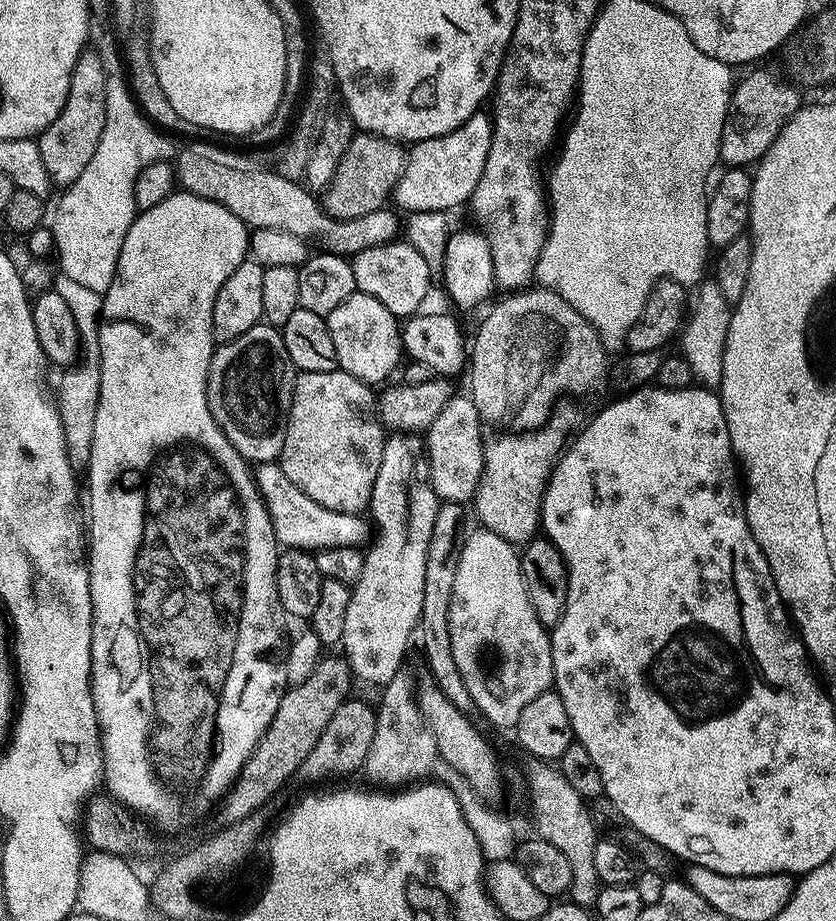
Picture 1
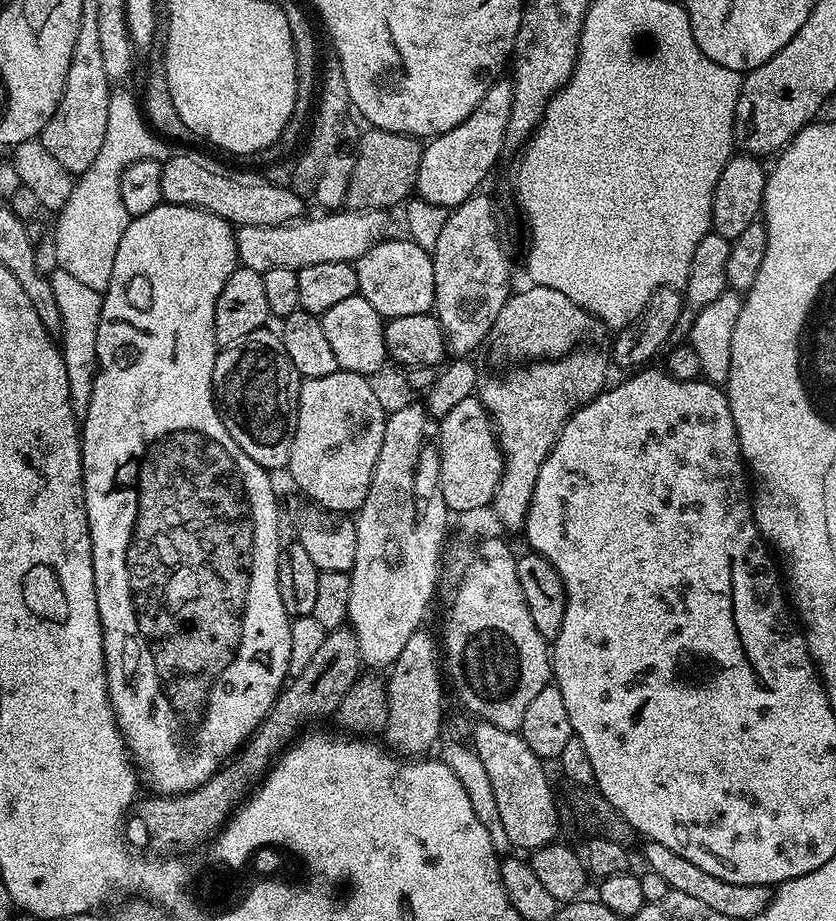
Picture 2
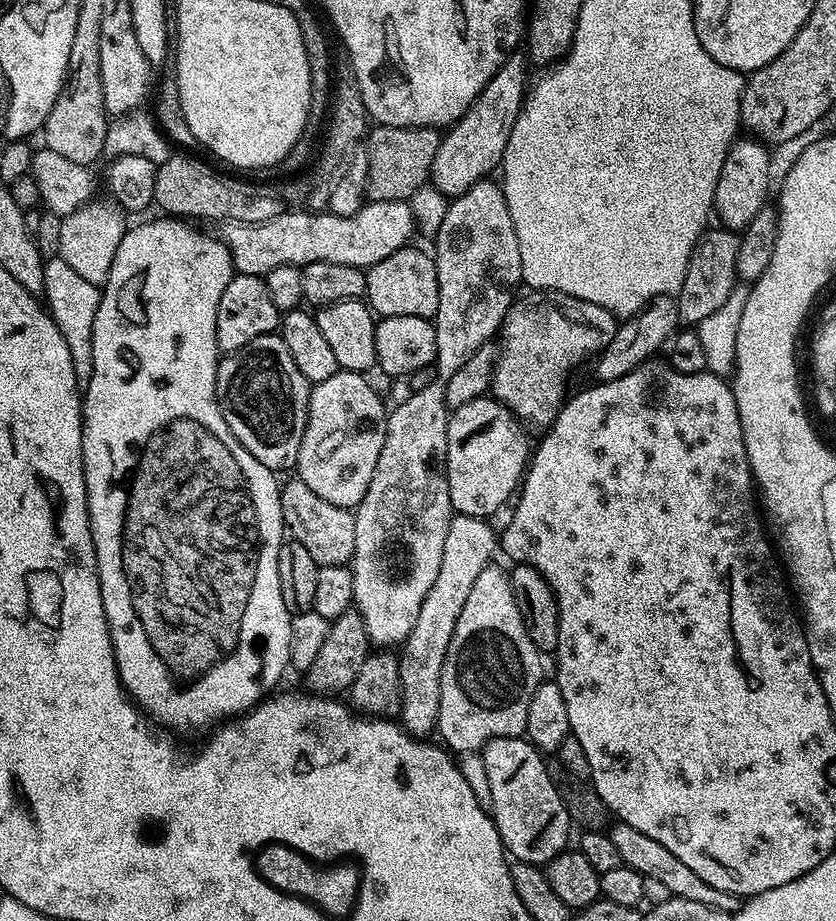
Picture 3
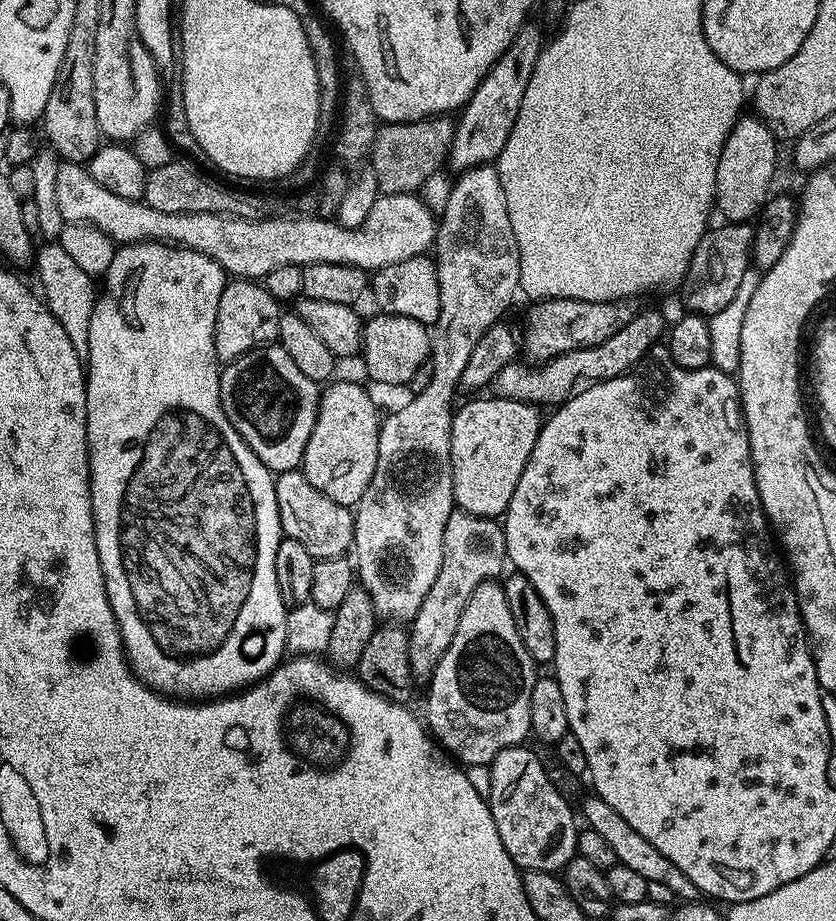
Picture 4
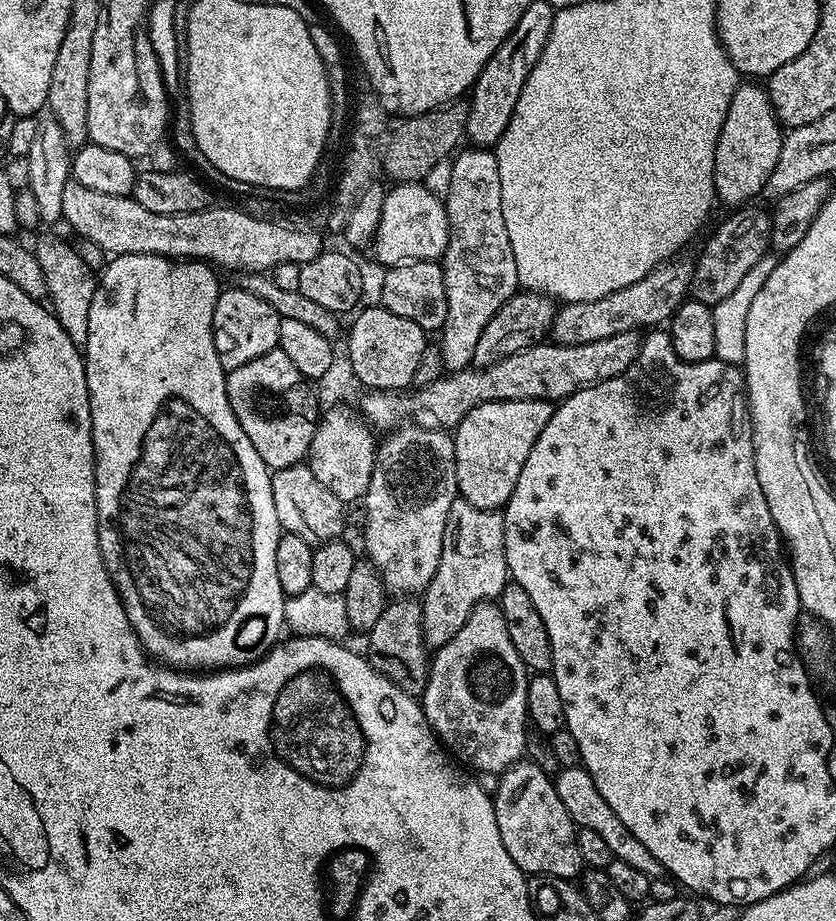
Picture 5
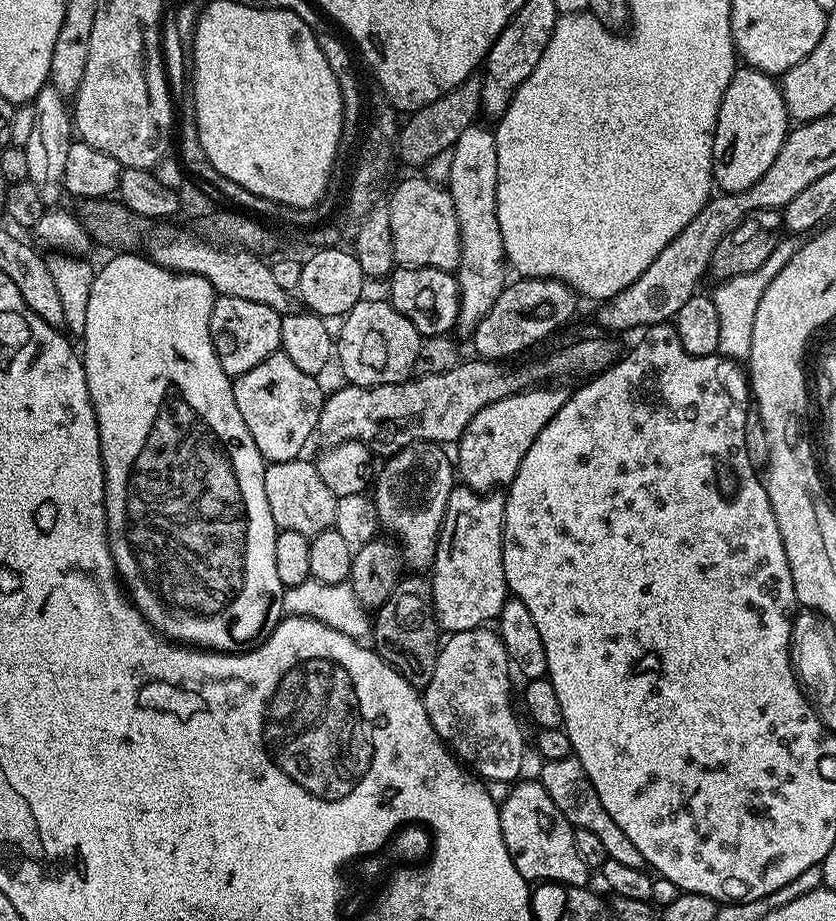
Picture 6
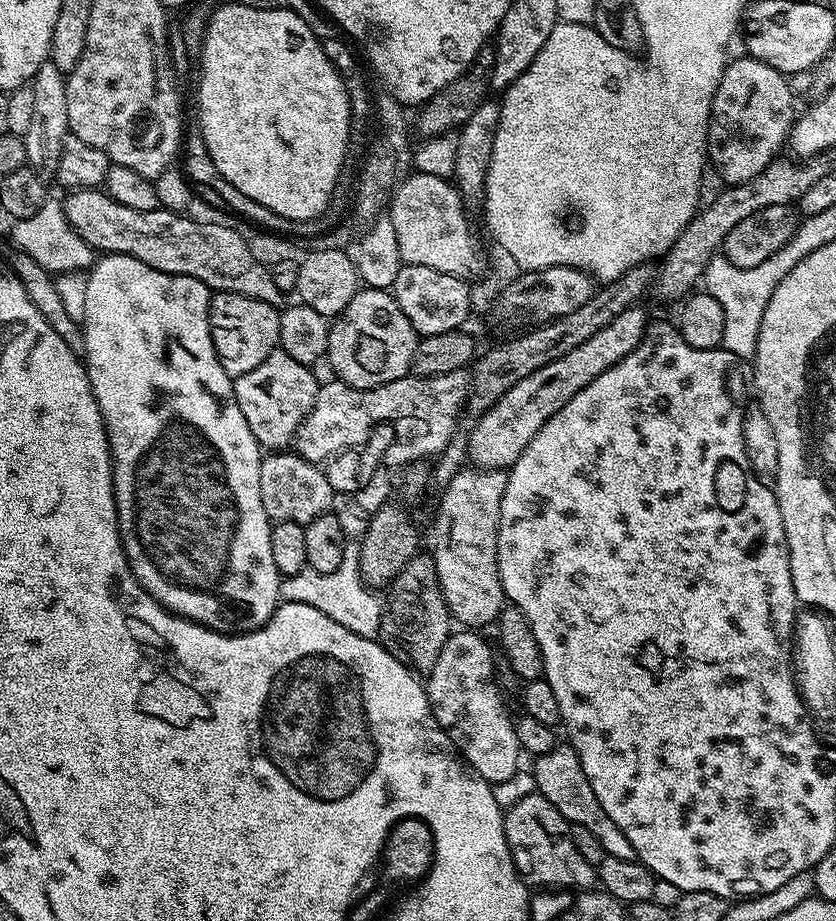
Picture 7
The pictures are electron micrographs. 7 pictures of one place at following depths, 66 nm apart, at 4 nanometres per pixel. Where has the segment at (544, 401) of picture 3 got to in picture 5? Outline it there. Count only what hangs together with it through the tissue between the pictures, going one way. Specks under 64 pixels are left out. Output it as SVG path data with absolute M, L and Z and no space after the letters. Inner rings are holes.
M688 254L673 256L672 259L659 264L653 272L646 274L646 278L622 290L614 290L614 294L606 294L606 298L557 307L550 331L551 339L557 344L585 344L623 332L652 330L671 321L672 315L678 310L678 306L684 303L692 287L696 261L691 255L684 255Z

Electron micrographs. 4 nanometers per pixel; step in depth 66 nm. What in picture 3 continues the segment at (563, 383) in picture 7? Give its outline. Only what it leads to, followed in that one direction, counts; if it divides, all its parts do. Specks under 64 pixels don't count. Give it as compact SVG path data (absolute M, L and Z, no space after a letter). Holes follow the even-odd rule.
M491 395L479 396L474 402L466 402L466 406L451 409L444 471L448 474L453 513L492 518L508 499L511 501L517 495L530 463L530 444L528 448L523 430L512 411Z

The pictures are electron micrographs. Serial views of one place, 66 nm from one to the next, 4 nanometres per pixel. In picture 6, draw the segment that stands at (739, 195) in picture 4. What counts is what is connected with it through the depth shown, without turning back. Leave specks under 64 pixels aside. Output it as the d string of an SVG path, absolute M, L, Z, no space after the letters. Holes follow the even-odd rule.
M741 67L730 78L730 86L726 86L726 94L722 98L722 106L718 110L718 122L714 126L714 154L712 155L712 179L721 193L741 192L766 174L770 166L778 158L778 150L782 150L784 139L790 131L790 117L786 110L784 95L780 92L779 83L769 73L760 72L757 68Z

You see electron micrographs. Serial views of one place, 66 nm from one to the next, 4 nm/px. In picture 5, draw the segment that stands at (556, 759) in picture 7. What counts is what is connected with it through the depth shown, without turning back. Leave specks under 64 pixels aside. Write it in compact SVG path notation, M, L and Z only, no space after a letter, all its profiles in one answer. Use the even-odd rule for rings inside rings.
M584 767L560 768L555 773L554 783L558 790L558 798L562 798L562 806L566 806L566 814L570 814L577 829L585 828L597 832L606 841L606 846L610 846L613 857L626 862L629 866L634 866L634 870L642 870L642 874L653 878L661 875L662 869L654 854L650 854L650 850L646 850L646 846L642 846L642 842L638 842L638 838L634 838L634 834L630 834L630 830L622 826L622 818L618 818L618 814L614 814L610 806L606 806L606 798L598 794L594 778L590 778Z

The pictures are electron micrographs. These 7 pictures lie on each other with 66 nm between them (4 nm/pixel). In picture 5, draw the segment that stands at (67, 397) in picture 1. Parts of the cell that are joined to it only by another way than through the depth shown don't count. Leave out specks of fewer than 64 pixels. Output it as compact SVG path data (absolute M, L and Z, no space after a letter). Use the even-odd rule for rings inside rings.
M40 236L34 245L34 251L42 274L45 275L48 287L47 301L50 311L57 322L66 330L70 342L82 346L88 337L90 326L90 302L94 302L94 294L98 283L97 273L79 256L77 249L60 236Z

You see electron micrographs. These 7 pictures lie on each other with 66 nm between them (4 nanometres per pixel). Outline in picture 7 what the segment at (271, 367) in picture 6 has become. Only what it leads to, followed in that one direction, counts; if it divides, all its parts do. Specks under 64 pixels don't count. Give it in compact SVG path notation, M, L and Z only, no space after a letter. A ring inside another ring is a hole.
M277 350L268 355L262 366L254 366L254 370L235 377L232 389L236 405L261 449L284 450L293 443L298 426L314 406L318 379L312 372L311 367L300 365L284 351Z

